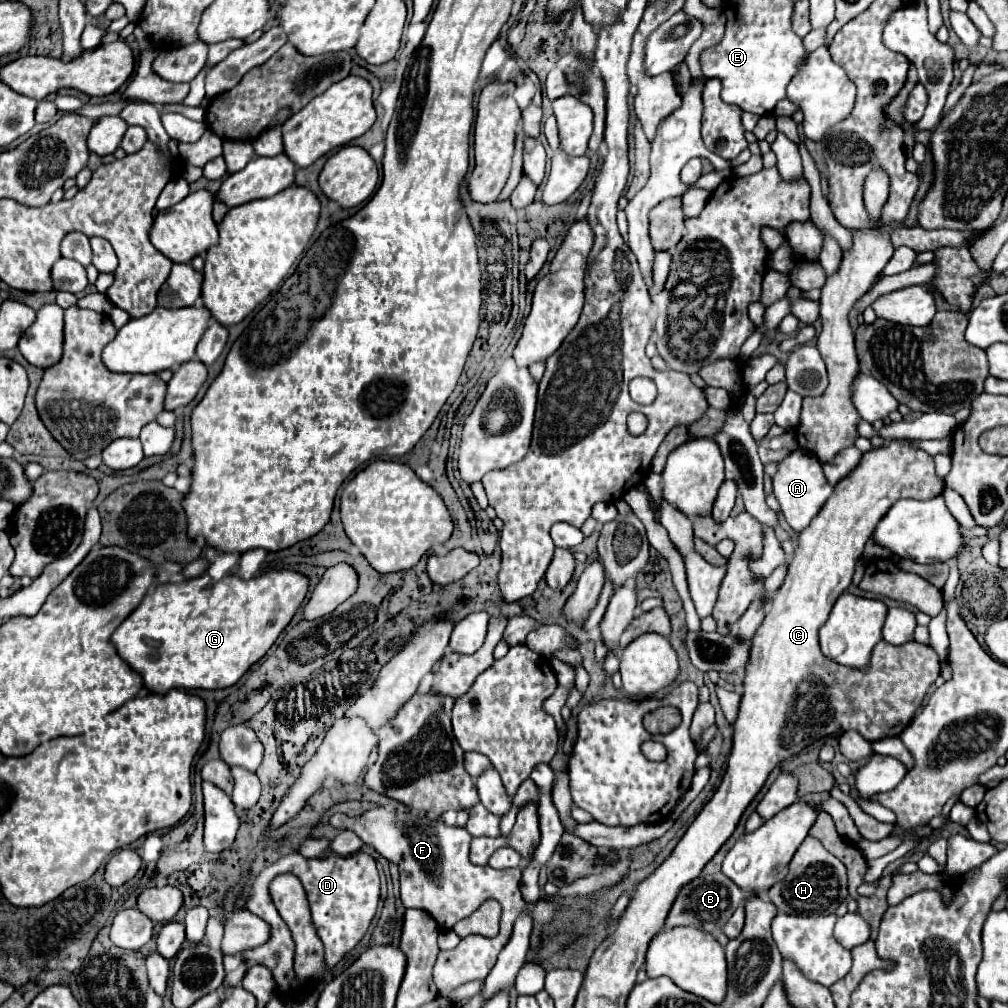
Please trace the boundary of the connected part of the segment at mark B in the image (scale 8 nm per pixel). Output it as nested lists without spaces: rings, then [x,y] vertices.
[[[721,872],[697,876],[693,882],[689,882],[687,886],[683,886],[679,890],[679,894],[677,894],[669,914],[667,914],[663,928],[671,930],[677,926],[691,926],[691,928],[699,928],[699,930],[709,932],[709,934],[719,934],[721,928],[725,926],[725,922],[731,918],[731,914],[743,902],[743,898],[745,898],[743,890],[739,890],[739,886],[735,886],[735,882],[731,882]]]

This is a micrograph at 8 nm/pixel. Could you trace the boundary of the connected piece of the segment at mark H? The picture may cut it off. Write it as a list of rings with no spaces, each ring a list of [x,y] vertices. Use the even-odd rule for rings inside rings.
[[[807,836],[789,864],[789,874],[781,882],[771,886],[767,890],[767,896],[783,914],[811,916],[819,914],[819,908],[839,908],[849,896],[847,870],[843,862],[827,852],[817,838]]]

